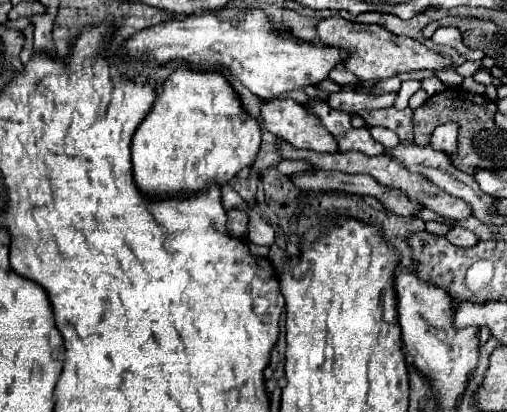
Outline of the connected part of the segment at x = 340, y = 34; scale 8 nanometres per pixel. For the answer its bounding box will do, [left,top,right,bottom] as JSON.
[315,17,451,81]

